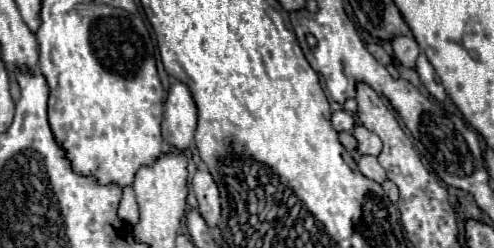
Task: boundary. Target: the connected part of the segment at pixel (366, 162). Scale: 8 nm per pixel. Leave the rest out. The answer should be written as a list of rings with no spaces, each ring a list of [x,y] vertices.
[[[362,155],[360,161],[358,161],[358,169],[364,177],[376,181],[376,183],[384,183],[386,181],[386,171],[380,167],[378,159],[376,157],[370,157],[370,155]]]

